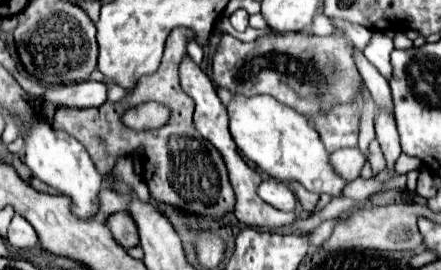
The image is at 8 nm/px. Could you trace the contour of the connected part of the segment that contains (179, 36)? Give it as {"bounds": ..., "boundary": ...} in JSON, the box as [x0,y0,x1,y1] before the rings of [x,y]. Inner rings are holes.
{"bounds":[52,27,236,221],"boundary":[[[184,27],[170,31],[158,71],[142,77],[138,81],[136,89],[122,101],[118,101],[118,103],[106,101],[100,107],[78,109],[78,111],[76,109],[72,109],[72,111],[58,109],[52,117],[52,125],[60,127],[60,131],[68,131],[68,135],[78,139],[86,147],[96,169],[102,175],[106,175],[122,155],[142,151],[142,155],[144,155],[142,157],[142,179],[148,185],[154,201],[180,209],[196,219],[218,221],[228,211],[232,211],[232,207],[236,203],[236,195],[228,181],[228,171],[224,167],[224,159],[220,159],[220,153],[216,151],[216,147],[212,147],[212,143],[208,143],[196,131],[194,121],[192,121],[192,115],[194,115],[192,97],[188,97],[178,83],[178,65],[180,65],[182,57],[186,55],[186,41],[190,37],[194,37],[194,33]],[[150,99],[160,101],[172,109],[170,121],[156,133],[128,129],[122,123],[120,115],[128,107],[150,101]]]}

